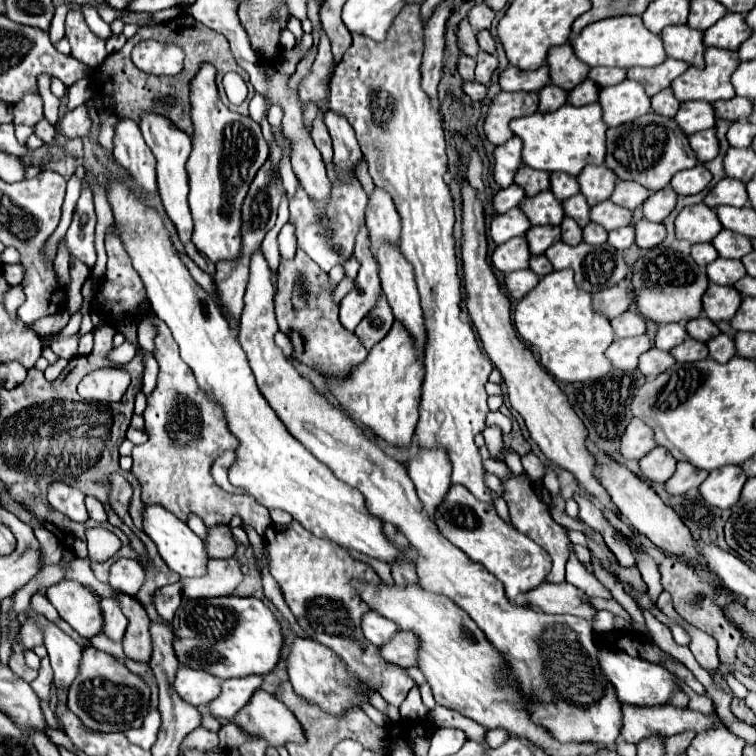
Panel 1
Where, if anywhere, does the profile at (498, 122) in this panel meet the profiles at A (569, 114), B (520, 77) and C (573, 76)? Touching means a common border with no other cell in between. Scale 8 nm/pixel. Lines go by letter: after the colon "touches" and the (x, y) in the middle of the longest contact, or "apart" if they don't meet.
A: touches (518, 117)
B: touches (519, 90)
C: apart

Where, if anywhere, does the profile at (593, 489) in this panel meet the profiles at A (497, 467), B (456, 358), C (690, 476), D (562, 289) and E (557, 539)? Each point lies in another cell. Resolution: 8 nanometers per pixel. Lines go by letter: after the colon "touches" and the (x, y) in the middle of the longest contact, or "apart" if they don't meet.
A: apart
B: touches (480, 342)
C: apart
D: touches (531, 350)
E: apart

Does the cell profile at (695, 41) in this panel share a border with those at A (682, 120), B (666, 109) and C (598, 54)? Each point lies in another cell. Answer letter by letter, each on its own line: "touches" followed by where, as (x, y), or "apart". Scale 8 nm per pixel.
A: apart
B: apart
C: touches (663, 46)

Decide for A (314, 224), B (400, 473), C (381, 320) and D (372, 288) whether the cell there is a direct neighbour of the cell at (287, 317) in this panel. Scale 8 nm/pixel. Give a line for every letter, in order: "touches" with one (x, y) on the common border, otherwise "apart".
A: touches (312, 260)
B: touches (274, 313)
C: touches (360, 342)
D: touches (340, 321)

